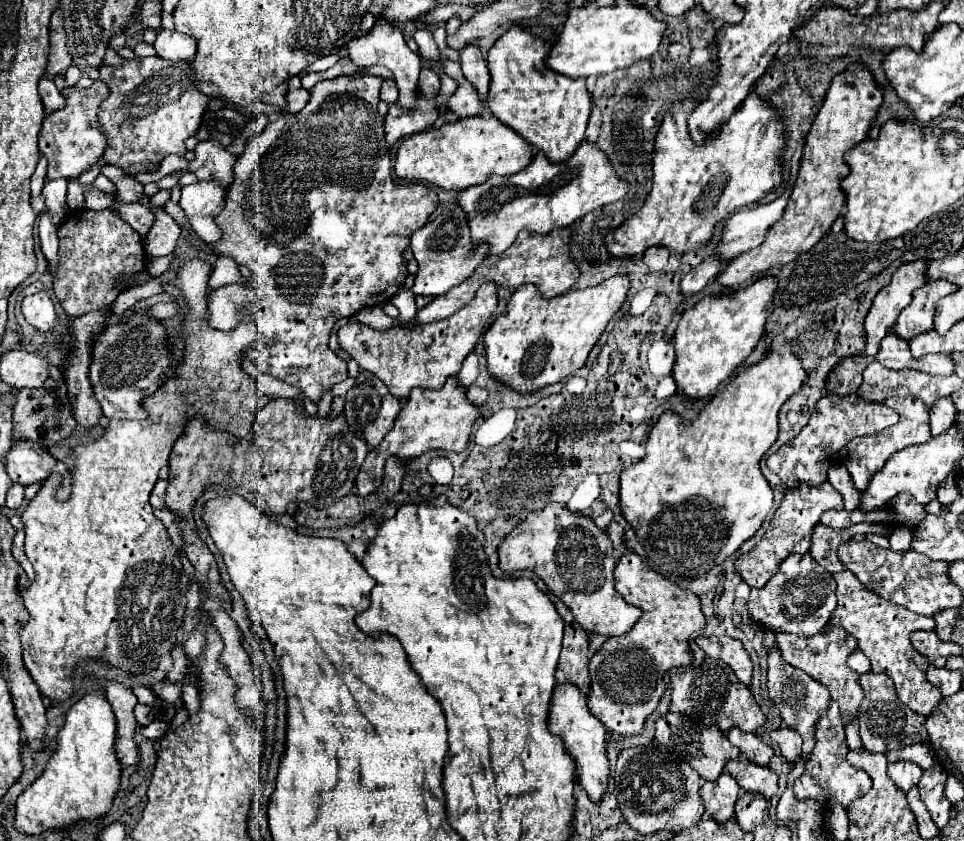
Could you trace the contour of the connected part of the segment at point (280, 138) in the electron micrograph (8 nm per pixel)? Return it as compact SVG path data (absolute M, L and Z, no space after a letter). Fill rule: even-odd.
M373 74L351 76L351 78L341 76L341 78L335 78L335 80L319 82L319 84L315 84L315 88L311 88L311 100L307 102L307 106L297 116L281 114L281 116L277 116L277 122L271 120L261 134L249 138L249 142L245 146L245 152L235 162L235 168L233 168L235 180L227 188L225 208L215 220L217 226L223 230L223 238L219 242L215 242L211 248L215 248L223 256L233 256L237 260L237 264L247 264L251 268L252 278L245 284L226 285L220 287L219 290L211 290L211 294L209 294L209 316L207 316L209 326L217 328L221 332L231 332L231 330L237 328L237 324L241 324L241 320L247 318L245 314L249 314L249 318L257 326L257 340L241 356L243 372L247 372L253 378L257 374L271 374L273 378L279 378L279 380L283 380L283 382L287 382L291 386L297 386L303 392L303 396L307 396L313 404L317 404L321 400L321 396L327 390L331 390L333 384L337 384L337 382L347 378L347 368L331 368L329 334L331 334L333 324L337 320L341 320L341 318L353 316L355 312L359 312L363 308L371 308L371 306L387 302L391 296L395 296L403 288L405 278L407 278L407 262L403 260L403 250L409 246L411 234L415 230L423 228L425 222L429 220L429 216L437 208L437 192L433 188L423 186L423 184L397 186L393 182L393 178L389 176L391 174L389 172L389 148L385 144L383 116L377 112L381 82L383 80L379 76L373 76ZM345 104L353 106L355 110L361 110L363 114L343 112Z

